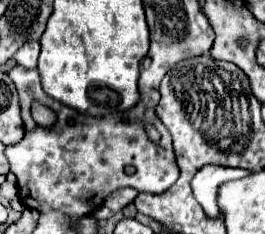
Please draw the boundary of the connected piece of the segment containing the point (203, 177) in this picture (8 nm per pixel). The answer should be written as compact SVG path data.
M207 164L195 174L195 178L191 180L191 188L193 188L193 194L195 194L195 198L204 212L208 216L216 218L219 213L217 206L219 184L225 180L231 180L231 178L247 176L247 174L249 174L249 170L219 166L219 164Z

